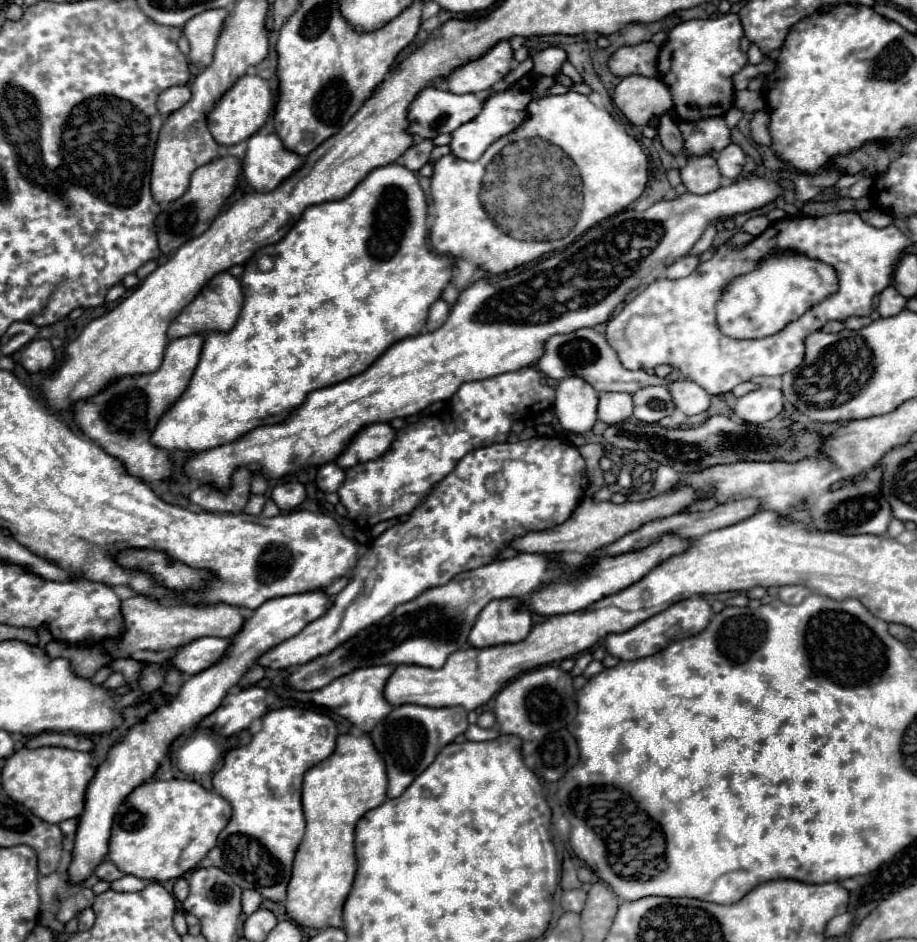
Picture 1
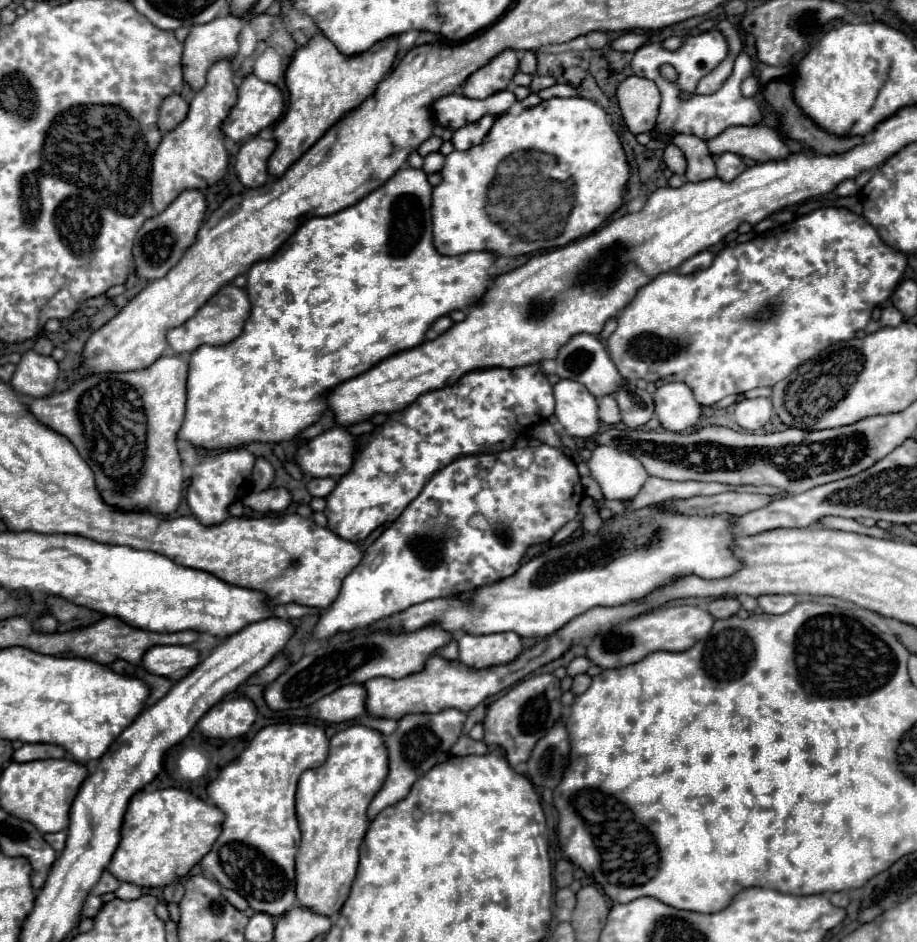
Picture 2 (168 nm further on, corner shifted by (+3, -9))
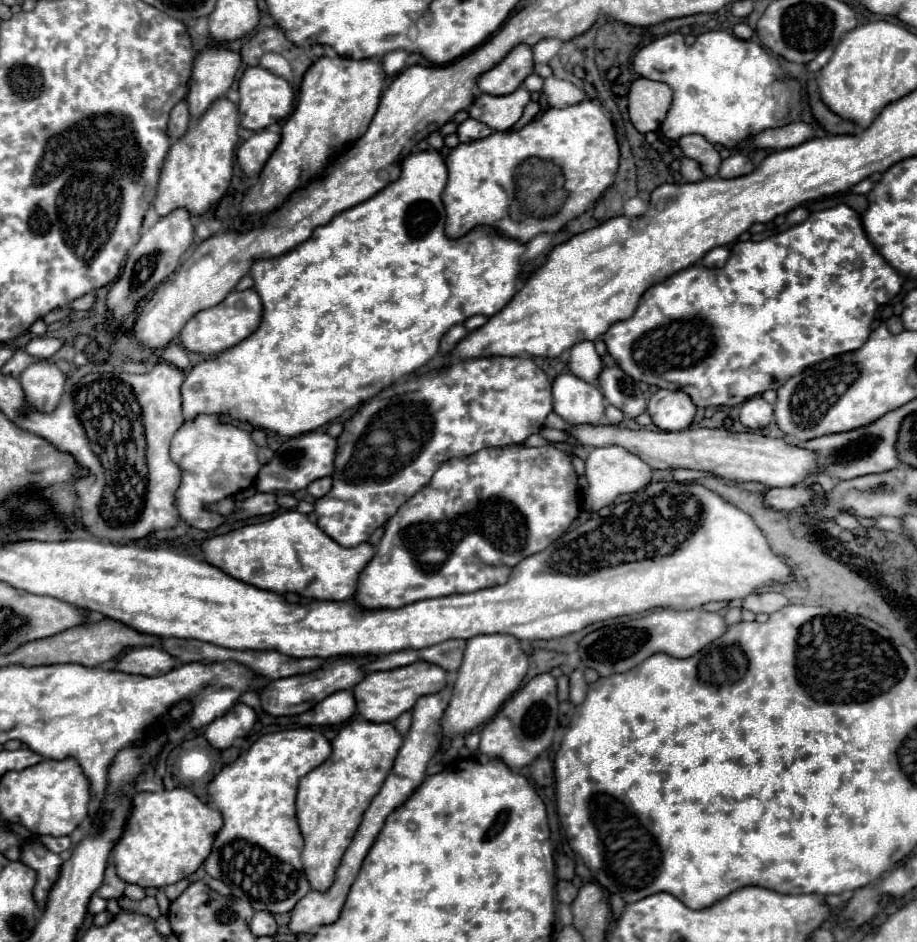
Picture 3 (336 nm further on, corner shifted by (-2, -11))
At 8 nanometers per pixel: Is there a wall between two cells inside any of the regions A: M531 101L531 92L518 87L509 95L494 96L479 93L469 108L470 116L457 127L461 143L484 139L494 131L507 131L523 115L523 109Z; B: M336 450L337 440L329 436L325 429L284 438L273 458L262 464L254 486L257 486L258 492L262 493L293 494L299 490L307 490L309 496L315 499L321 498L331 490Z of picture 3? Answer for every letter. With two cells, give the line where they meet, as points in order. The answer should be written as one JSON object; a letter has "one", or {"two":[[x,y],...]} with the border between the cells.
{"A":{"two":[[469,116],[481,120],[494,130]]},"B":{"two":[[331,476],[327,475],[316,478],[306,489]]}}

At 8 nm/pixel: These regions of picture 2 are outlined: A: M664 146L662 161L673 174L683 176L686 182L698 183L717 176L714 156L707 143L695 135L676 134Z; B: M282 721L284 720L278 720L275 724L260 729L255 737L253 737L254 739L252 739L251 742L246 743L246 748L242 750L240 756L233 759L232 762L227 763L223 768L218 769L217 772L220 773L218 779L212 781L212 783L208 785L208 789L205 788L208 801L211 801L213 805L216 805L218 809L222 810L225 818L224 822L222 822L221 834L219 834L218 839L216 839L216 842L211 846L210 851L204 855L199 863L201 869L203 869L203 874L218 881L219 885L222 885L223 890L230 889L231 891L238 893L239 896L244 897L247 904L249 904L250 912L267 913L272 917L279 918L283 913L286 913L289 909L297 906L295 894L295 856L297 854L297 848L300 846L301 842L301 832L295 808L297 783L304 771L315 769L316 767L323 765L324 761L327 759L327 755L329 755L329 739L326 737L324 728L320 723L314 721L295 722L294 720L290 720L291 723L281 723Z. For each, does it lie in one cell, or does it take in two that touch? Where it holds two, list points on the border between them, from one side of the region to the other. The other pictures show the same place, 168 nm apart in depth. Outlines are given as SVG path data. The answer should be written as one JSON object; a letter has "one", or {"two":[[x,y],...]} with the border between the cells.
{"A":{"two":[[671,142],[683,152],[685,157],[686,166],[683,176]]},"B":"one"}

